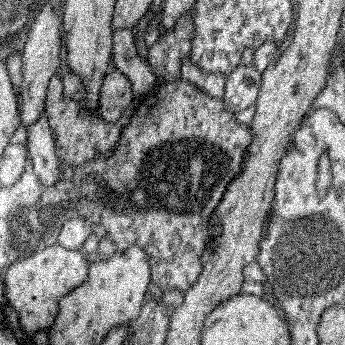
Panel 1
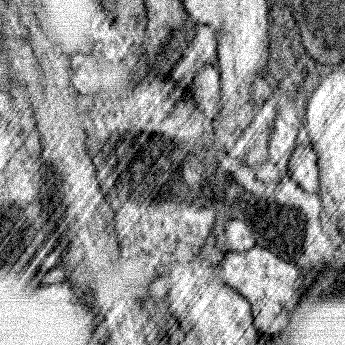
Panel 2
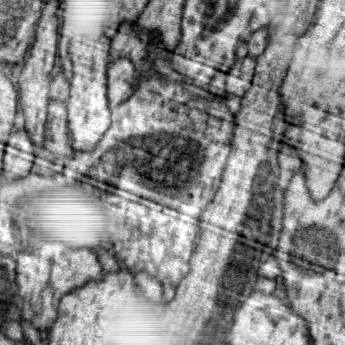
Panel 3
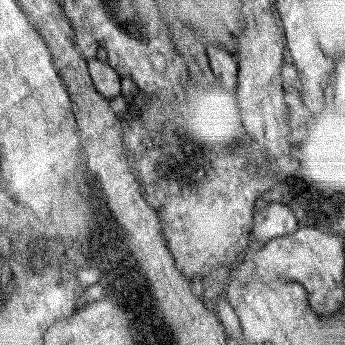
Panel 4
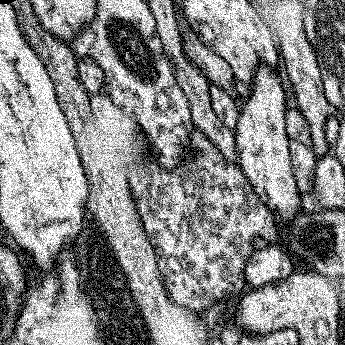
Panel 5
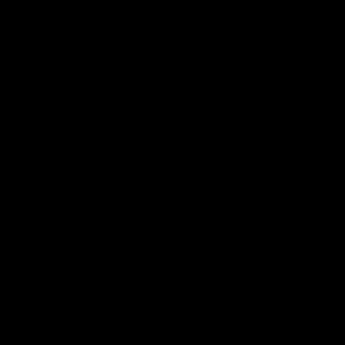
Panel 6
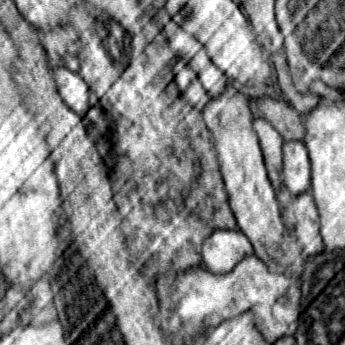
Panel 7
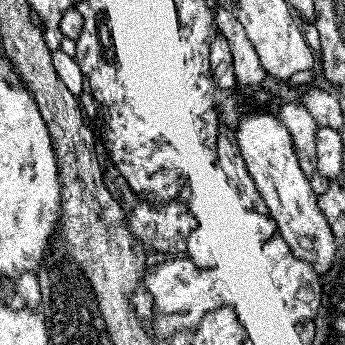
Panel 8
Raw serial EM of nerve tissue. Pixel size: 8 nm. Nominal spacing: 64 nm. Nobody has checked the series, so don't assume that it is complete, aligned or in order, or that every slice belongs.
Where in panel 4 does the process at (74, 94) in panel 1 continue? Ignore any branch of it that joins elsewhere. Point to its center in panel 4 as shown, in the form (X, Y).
(291, 83)

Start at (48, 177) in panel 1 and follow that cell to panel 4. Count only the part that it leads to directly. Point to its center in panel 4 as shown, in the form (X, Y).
(315, 69)

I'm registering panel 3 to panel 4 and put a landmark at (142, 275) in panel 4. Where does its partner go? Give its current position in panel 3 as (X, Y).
(221, 274)

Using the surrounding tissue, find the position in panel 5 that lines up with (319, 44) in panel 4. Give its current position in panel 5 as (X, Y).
(323, 90)

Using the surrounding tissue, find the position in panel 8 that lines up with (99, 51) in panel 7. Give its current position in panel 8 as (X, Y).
(91, 39)

